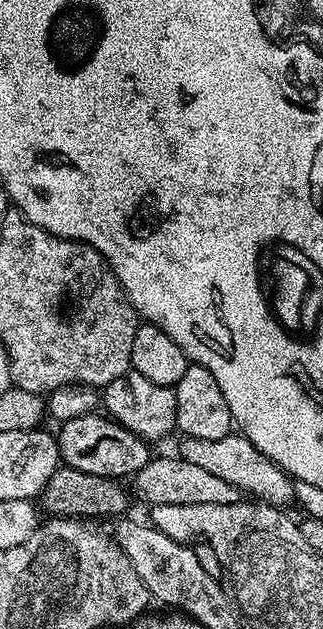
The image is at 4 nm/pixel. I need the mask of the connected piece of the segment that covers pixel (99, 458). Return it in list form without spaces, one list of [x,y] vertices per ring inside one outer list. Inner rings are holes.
[[[90,413],[80,418],[61,421],[58,441],[58,455],[61,463],[68,468],[84,470],[84,474],[97,476],[112,476],[115,478],[130,478],[134,473],[144,470],[152,459],[151,445],[142,440],[132,430],[111,420],[109,415]]]

